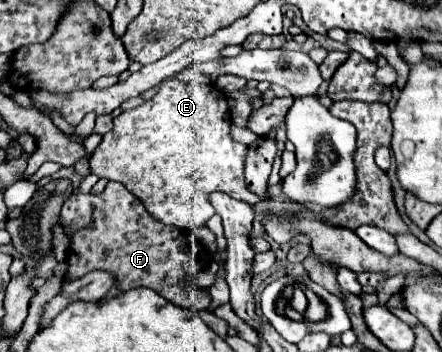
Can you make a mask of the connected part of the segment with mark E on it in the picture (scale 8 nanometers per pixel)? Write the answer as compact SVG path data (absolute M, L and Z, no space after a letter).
M170 77L158 85L158 93L144 105L122 111L114 117L114 127L104 135L102 143L90 155L90 171L98 177L120 181L136 197L140 197L146 209L162 223L178 229L200 229L212 217L212 205L208 195L212 191L224 191L234 199L256 205L262 201L250 193L244 181L246 145L232 139L232 115L226 95L214 85L192 85L178 77Z

